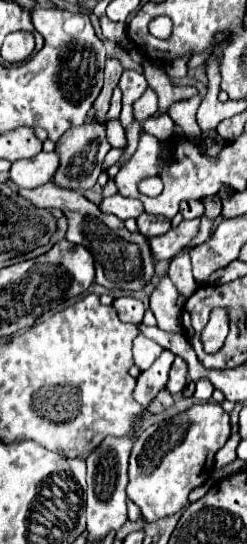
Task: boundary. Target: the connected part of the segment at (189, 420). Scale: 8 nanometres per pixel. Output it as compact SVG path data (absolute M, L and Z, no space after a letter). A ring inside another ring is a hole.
M197 403L185 413L171 417L159 425L151 425L147 431L143 431L131 451L129 459L129 485L127 485L127 497L141 507L145 521L155 521L167 515L173 515L181 511L189 501L187 495L209 481L213 467L215 467L215 453L225 445L229 439L229 415L221 409L219 403Z

